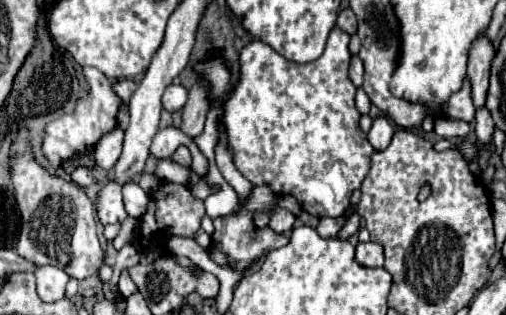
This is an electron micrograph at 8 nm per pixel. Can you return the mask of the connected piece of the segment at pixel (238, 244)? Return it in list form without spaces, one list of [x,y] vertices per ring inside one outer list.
[[[257,185],[257,187],[253,187],[251,197],[247,197],[247,201],[243,201],[243,199],[239,201],[239,211],[237,213],[213,219],[213,225],[215,225],[215,231],[211,233],[213,251],[219,251],[219,253],[227,255],[227,259],[229,259],[227,267],[231,267],[235,271],[245,271],[247,267],[251,267],[251,263],[255,259],[265,257],[271,249],[287,245],[289,237],[277,235],[267,225],[263,229],[255,229],[255,223],[253,223],[255,221],[255,213],[259,213],[263,209],[273,209],[275,205],[277,205],[277,195],[271,191],[271,187],[269,185]]]

